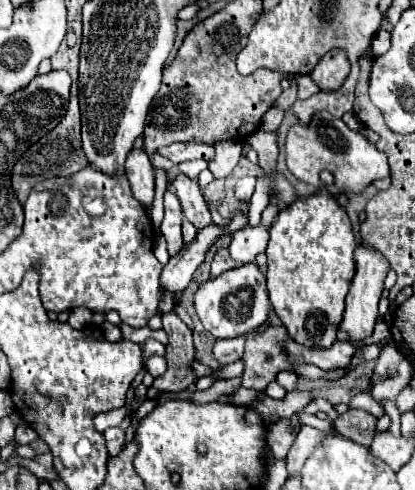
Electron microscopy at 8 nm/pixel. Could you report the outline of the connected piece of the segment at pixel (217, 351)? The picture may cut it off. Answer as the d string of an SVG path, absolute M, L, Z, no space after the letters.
M245 335L235 337L235 339L227 339L227 341L217 341L213 345L213 357L221 365L229 365L229 363L241 359L241 355L243 355L243 341L245 341Z

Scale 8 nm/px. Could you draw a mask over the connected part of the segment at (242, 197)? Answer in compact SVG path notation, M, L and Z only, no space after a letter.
M241 177L241 179L237 181L237 185L235 185L235 197L237 197L239 201L249 203L253 191L255 191L255 177Z

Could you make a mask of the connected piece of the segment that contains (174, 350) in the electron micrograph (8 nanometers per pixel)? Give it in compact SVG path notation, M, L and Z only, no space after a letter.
M175 311L165 313L163 317L163 329L169 335L167 343L167 373L157 377L153 381L153 387L159 391L183 391L191 383L195 383L195 375L191 373L191 361L193 361L193 337L191 329L177 317Z

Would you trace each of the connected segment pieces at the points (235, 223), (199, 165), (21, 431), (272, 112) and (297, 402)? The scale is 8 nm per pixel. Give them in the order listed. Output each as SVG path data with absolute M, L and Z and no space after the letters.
M237 215L237 217L231 219L229 227L207 225L205 229L199 229L195 241L191 245L183 247L183 251L177 253L175 257L171 257L169 263L163 267L161 277L159 277L163 289L169 291L169 293L183 291L189 285L195 269L205 259L207 249L215 243L215 239L221 237L221 235L225 235L225 233L233 233L233 231L245 227L245 225L247 225L247 217L245 215Z
M196 159L192 161L183 161L177 165L177 171L187 175L191 179L197 179L201 171L208 168L208 162L203 159Z
M19 425L17 431L15 431L15 441L17 441L19 445L29 445L29 443L33 443L37 437L39 437L37 431L35 431L33 427L29 427L29 425Z
M273 107L273 109L269 109L269 111L265 113L265 117L263 117L263 121L261 121L261 129L273 133L273 131L279 127L281 119L283 119L283 109Z
M295 391L295 393L287 393L283 399L265 397L263 401L253 401L251 405L253 405L253 409L261 411L261 415L265 415L265 423L269 423L271 411L279 413L279 417L283 417L283 419L289 419L293 413L303 409L309 401L311 401L311 395L307 391Z

